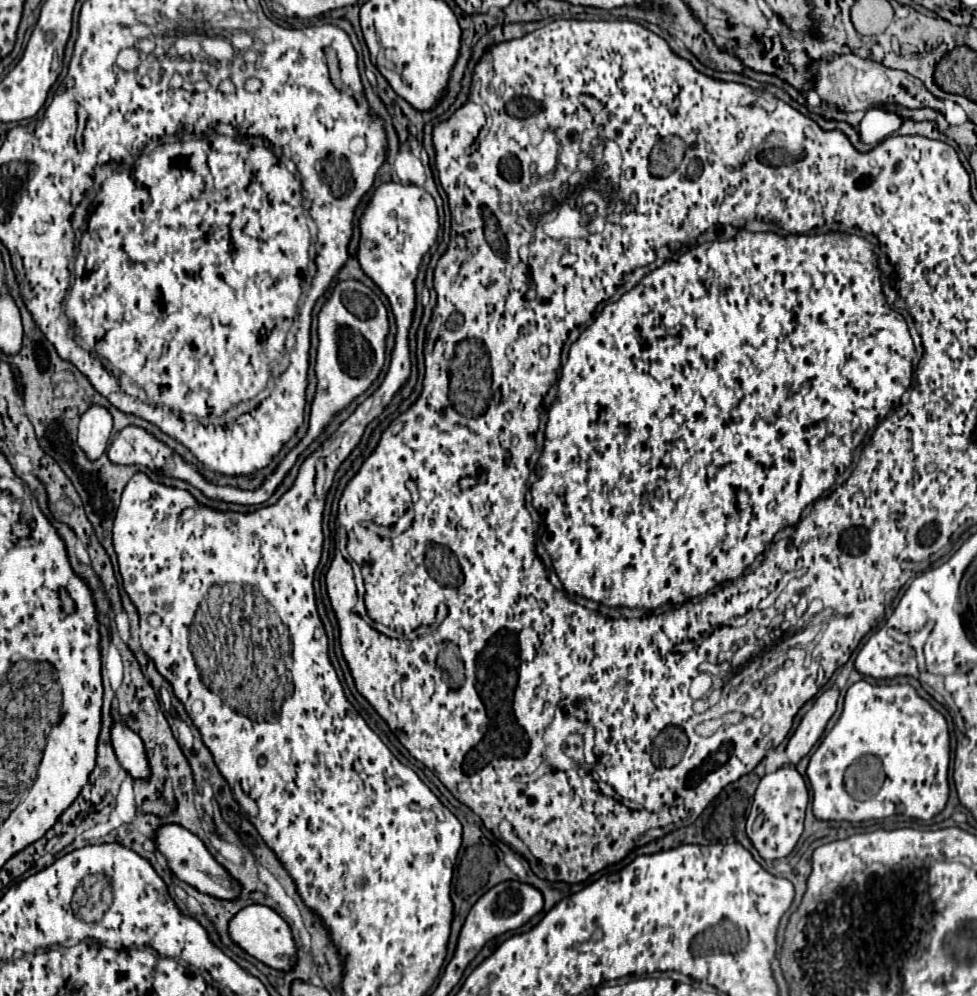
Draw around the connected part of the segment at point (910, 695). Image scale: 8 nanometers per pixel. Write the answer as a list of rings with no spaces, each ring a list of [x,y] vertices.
[[[866,680],[854,682],[844,696],[844,708],[842,714],[838,718],[838,722],[834,724],[834,728],[826,734],[826,738],[820,742],[818,750],[810,756],[810,764],[806,768],[806,778],[810,782],[812,788],[812,812],[818,820],[832,820],[832,822],[866,822],[866,820],[882,820],[888,818],[892,814],[898,812],[898,806],[902,804],[902,814],[910,816],[910,818],[918,818],[918,820],[930,820],[936,814],[940,814],[944,810],[948,800],[948,764],[950,764],[950,734],[948,724],[944,720],[944,716],[934,710],[926,700],[922,700],[916,690],[910,684],[894,684],[894,686],[878,686],[878,684],[870,684]]]

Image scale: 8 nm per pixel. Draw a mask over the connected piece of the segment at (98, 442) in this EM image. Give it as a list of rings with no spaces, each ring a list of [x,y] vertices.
[[[90,406],[80,418],[78,426],[78,446],[86,454],[88,460],[98,460],[106,446],[112,432],[112,416],[102,406]]]

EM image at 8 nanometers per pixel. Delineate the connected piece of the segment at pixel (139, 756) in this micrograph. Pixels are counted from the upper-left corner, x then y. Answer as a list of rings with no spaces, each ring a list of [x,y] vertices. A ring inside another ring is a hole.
[[[112,708],[110,710],[112,716],[112,728],[110,728],[110,740],[112,740],[112,748],[114,754],[120,762],[120,766],[132,776],[132,778],[146,778],[146,774],[150,774],[148,762],[146,762],[146,750],[142,740],[138,738],[138,734],[134,730],[130,730],[122,716]]]

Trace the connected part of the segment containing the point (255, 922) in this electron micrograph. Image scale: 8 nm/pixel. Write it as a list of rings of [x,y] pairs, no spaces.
[[[250,904],[250,906],[242,908],[240,912],[236,912],[228,924],[228,934],[240,948],[244,948],[248,954],[262,960],[270,968],[288,970],[294,966],[296,946],[294,946],[292,932],[290,932],[288,924],[284,922],[284,918],[264,904]]]

